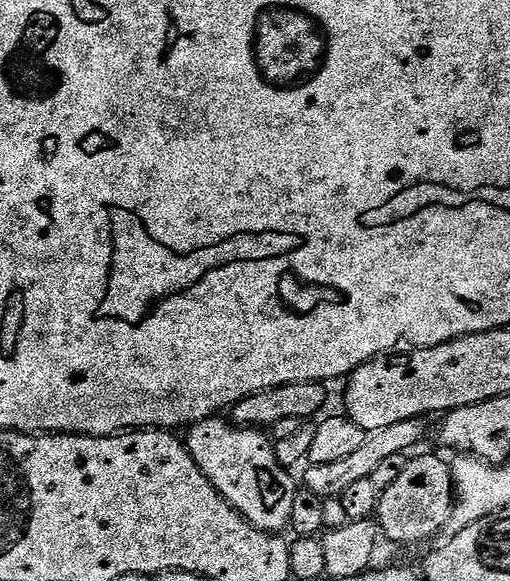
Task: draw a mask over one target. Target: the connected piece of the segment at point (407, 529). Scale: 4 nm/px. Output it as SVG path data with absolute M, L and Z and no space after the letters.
M436 454L409 457L406 468L390 488L381 490L375 517L383 537L392 542L422 542L438 533L452 518L454 483L452 468Z

